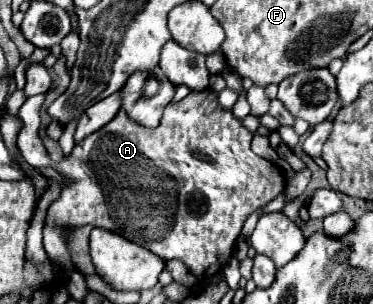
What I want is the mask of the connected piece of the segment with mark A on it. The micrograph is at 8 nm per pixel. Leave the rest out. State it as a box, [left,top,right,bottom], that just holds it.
[43,90,285,278]

